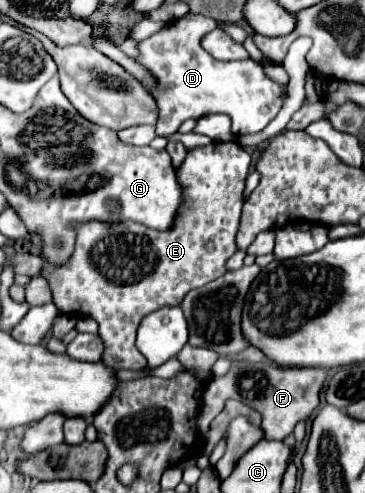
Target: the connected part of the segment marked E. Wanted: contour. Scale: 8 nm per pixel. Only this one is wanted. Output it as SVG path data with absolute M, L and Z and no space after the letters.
M210 142L206 146L190 148L184 162L176 170L176 180L182 186L182 206L178 208L172 228L160 232L134 222L108 226L106 222L90 220L78 226L76 250L64 266L50 266L44 262L44 278L50 282L56 308L62 314L92 316L98 322L98 334L104 344L102 362L108 368L142 370L146 366L146 358L134 344L138 322L152 310L162 306L178 306L178 302L182 302L192 288L204 286L226 272L226 262L236 252L234 236L238 230L250 164L250 154L238 142Z

